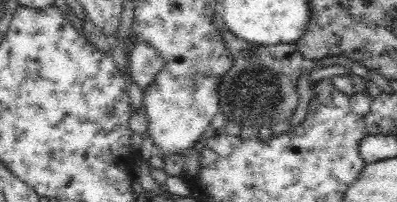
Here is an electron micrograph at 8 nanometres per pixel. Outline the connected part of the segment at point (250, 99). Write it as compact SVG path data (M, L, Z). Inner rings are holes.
M296 42L276 45L248 45L243 50L239 50L237 54L232 54L231 64L221 76L219 86L219 112L225 121L223 127L233 122L239 126L240 130L245 126L256 126L259 130L262 127L271 128L285 120L289 121L299 102L298 80L307 64L308 61L300 53Z

